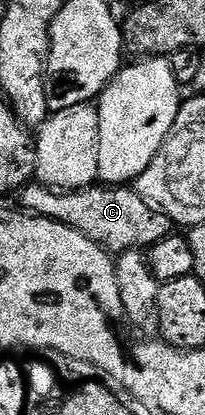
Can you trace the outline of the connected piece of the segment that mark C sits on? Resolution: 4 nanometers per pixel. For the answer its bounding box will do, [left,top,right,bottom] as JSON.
[18,182,173,254]

